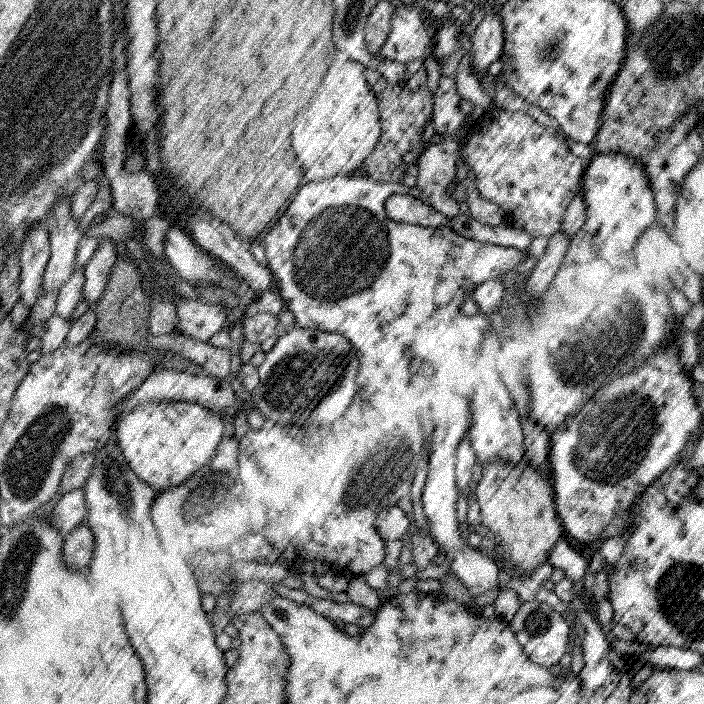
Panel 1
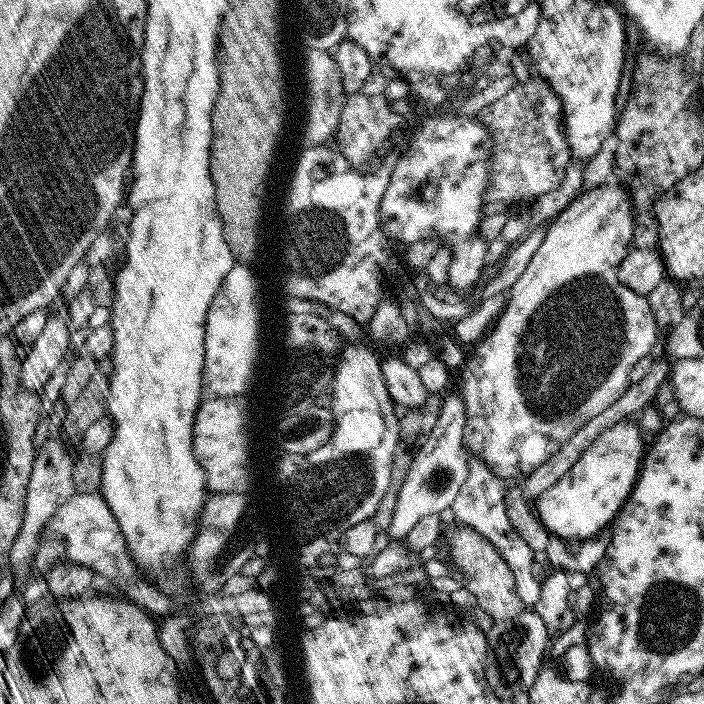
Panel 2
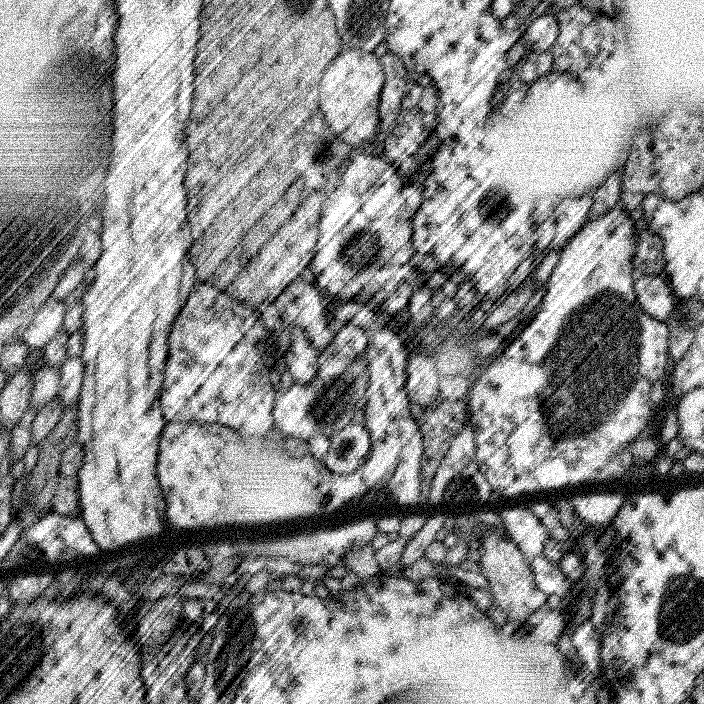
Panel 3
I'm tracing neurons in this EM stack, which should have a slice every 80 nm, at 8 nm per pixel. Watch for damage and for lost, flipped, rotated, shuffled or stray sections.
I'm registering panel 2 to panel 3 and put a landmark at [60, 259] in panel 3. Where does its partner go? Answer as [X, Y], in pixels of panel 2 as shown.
[79, 241]

